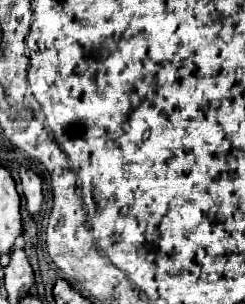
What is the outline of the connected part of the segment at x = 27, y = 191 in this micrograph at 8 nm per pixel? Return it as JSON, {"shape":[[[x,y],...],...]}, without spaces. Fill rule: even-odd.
{"shape":[[[19,168],[19,178],[23,186],[23,196],[27,200],[27,210],[35,214],[43,204],[43,192],[41,192],[41,178],[37,172],[29,168]]]}

